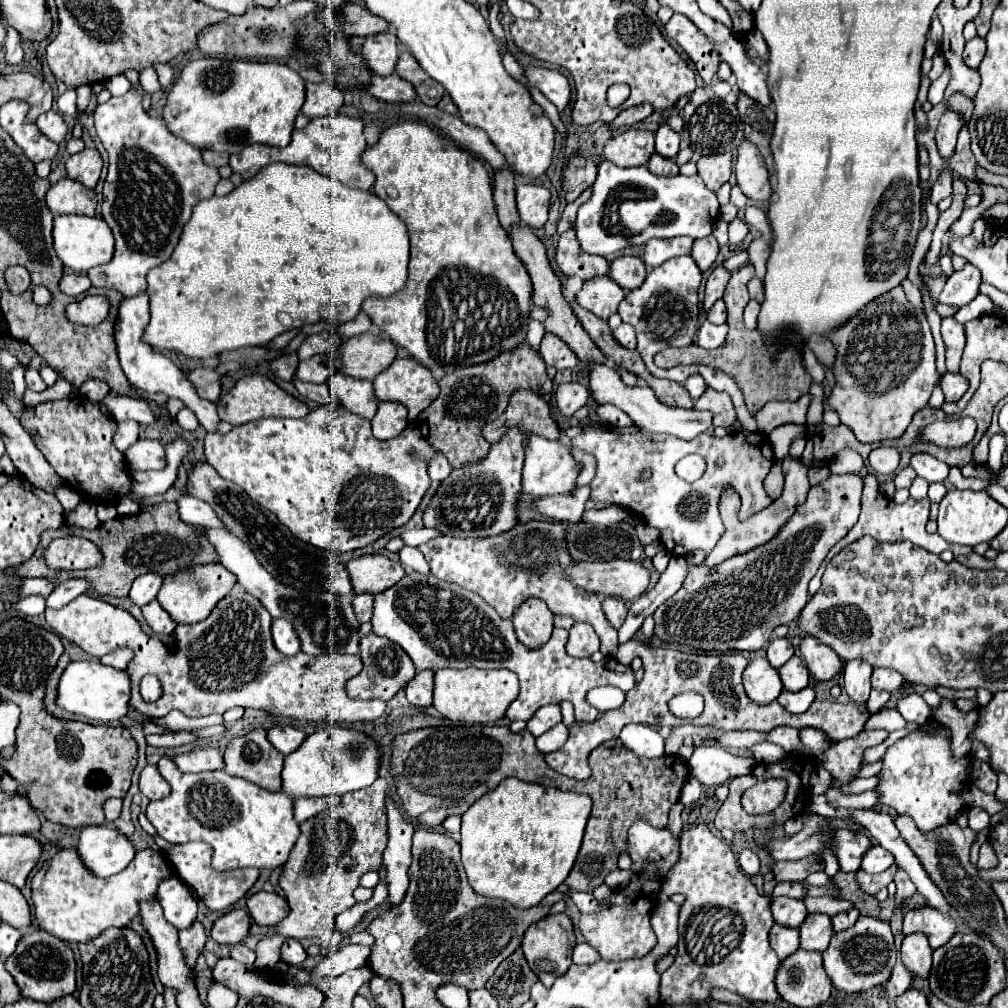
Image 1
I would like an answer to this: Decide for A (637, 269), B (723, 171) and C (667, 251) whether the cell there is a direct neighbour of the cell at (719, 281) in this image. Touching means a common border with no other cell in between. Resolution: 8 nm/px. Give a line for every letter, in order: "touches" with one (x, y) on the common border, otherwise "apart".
A: apart
B: apart
C: apart

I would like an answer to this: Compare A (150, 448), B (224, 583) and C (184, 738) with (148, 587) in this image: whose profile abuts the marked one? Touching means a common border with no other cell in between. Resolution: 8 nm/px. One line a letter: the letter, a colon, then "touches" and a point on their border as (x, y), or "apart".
A: apart
B: touches (159, 588)
C: apart

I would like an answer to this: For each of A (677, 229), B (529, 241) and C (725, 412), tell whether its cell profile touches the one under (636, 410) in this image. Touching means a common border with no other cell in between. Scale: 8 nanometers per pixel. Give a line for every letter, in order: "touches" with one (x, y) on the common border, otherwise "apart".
A: apart
B: touches (595, 361)
C: touches (706, 410)

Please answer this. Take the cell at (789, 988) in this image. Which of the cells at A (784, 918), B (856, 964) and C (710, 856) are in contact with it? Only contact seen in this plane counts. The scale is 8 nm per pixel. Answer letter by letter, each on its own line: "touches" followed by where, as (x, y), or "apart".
A: apart
B: touches (825, 971)
C: touches (775, 982)

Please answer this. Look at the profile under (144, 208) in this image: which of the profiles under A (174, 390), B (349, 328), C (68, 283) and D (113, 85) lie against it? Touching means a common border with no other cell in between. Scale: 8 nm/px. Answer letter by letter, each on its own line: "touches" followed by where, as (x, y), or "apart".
A: touches (134, 296)
B: apart
C: touches (89, 279)
D: touches (123, 94)

